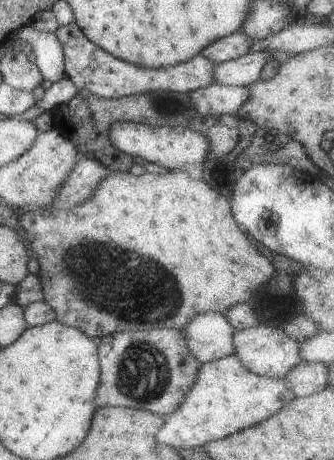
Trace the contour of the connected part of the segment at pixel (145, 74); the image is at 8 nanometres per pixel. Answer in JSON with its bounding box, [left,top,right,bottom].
[54,22,216,99]

